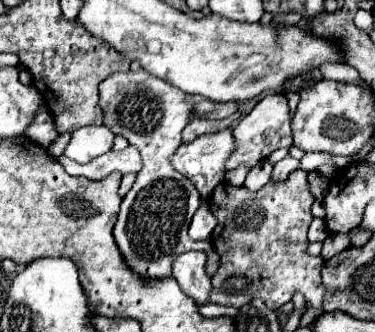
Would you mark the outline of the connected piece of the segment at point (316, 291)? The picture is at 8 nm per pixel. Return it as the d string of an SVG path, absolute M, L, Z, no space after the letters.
M299 169L293 171L287 181L277 185L267 183L257 193L245 187L231 187L221 183L209 199L211 211L219 219L211 241L221 253L221 269L211 279L213 287L217 291L231 293L225 287L225 279L231 275L243 275L249 279L249 287L243 293L251 293L263 299L269 309L283 307L297 291L305 295L311 307L321 309L325 291L321 285L323 259L307 255L307 229L313 221L313 201L315 199L311 197L307 185L307 173Z

